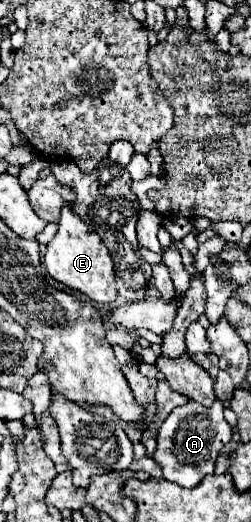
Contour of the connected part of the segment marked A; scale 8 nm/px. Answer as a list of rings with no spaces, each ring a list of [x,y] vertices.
[[[188,401],[186,405],[176,407],[162,423],[158,435],[158,447],[152,459],[160,465],[164,479],[190,489],[198,485],[206,475],[214,473],[216,457],[230,439],[232,439],[232,427],[224,419],[222,401],[214,401],[210,409],[196,405],[196,401]]]

